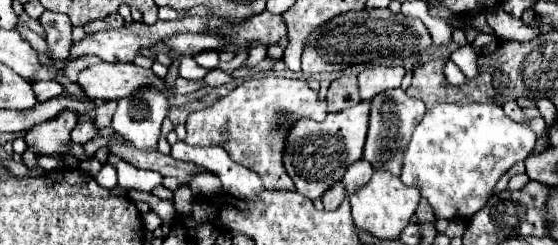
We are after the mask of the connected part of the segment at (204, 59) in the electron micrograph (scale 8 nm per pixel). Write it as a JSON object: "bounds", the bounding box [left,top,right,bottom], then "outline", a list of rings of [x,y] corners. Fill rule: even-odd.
{"bounds":[195,52,219,70],"outline":[[[203,52],[203,54],[197,54],[195,60],[197,60],[199,66],[203,66],[207,70],[213,70],[219,64],[219,54],[217,52]]]}

